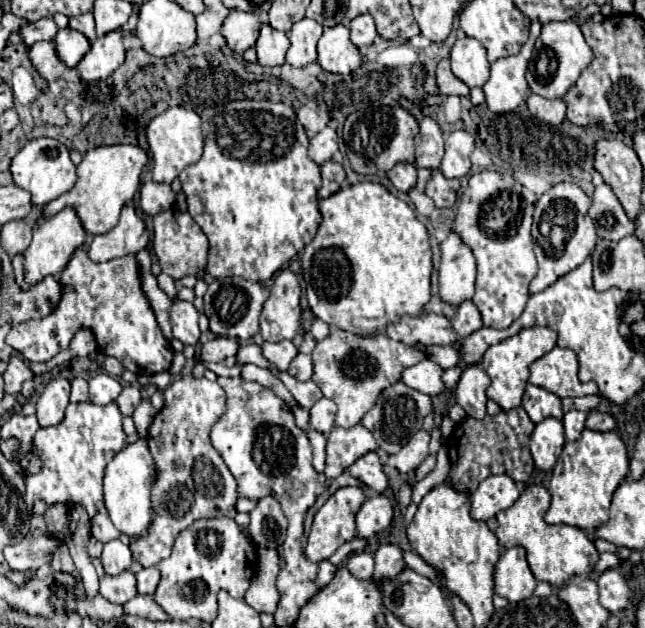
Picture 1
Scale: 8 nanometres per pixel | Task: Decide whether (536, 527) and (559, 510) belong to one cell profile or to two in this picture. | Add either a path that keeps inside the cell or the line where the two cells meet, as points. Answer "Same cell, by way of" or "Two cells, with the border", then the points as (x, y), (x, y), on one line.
Two cells, with the border (546, 484), (548, 492), (551, 494), (551, 504), (550, 509), (544, 516), (544, 520), (551, 525), (565, 524), (590, 532)

